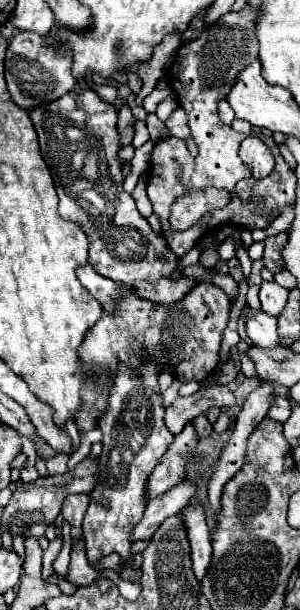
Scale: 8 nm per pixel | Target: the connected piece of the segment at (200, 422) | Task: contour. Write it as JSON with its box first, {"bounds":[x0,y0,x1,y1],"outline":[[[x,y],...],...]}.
{"bounds":[191,415,213,437],"outline":[[[205,415],[195,417],[195,419],[191,421],[191,425],[195,427],[195,431],[197,431],[199,437],[207,437],[207,435],[211,435],[211,431],[213,431],[213,425],[205,419]]]}

